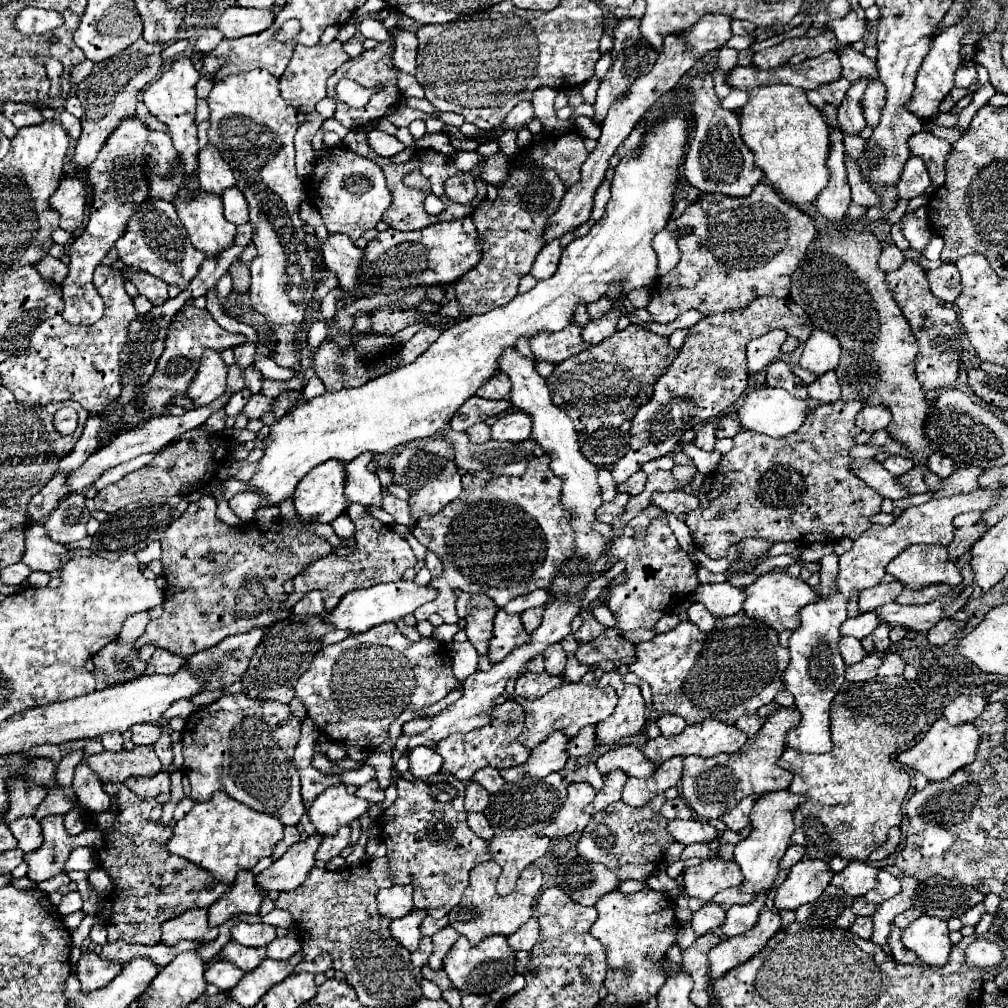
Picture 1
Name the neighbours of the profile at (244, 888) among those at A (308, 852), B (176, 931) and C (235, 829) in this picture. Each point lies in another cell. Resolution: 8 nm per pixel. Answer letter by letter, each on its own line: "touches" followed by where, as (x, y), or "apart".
A: touches (257, 886)
B: touches (207, 920)
C: touches (237, 874)

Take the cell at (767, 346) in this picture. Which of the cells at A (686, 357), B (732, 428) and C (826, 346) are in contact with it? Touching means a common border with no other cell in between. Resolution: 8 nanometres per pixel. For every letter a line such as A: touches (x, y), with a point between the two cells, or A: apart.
A: touches (758, 337)
B: apart
C: apart

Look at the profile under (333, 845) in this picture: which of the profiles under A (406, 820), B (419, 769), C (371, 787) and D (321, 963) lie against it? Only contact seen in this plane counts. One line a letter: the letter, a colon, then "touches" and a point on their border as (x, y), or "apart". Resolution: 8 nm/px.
A: apart
B: apart
C: apart
D: apart

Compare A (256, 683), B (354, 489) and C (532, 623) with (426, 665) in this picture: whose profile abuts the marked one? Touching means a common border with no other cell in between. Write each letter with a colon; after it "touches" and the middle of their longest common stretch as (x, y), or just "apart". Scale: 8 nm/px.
A: touches (304, 671)
B: apart
C: apart

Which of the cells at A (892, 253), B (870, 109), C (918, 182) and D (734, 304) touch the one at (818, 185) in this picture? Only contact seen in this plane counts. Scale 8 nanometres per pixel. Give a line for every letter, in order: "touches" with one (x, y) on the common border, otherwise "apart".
A: apart
B: apart
C: apart
D: touches (782, 197)

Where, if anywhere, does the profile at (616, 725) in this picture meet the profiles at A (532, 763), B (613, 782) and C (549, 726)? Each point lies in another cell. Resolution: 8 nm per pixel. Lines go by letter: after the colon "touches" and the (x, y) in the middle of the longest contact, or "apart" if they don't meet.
A: apart
B: apart
C: touches (615, 704)

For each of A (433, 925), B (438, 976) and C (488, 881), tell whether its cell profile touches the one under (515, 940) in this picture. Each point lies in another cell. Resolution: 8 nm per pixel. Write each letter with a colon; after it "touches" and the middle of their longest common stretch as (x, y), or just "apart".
A: apart
B: apart
C: touches (520, 927)

